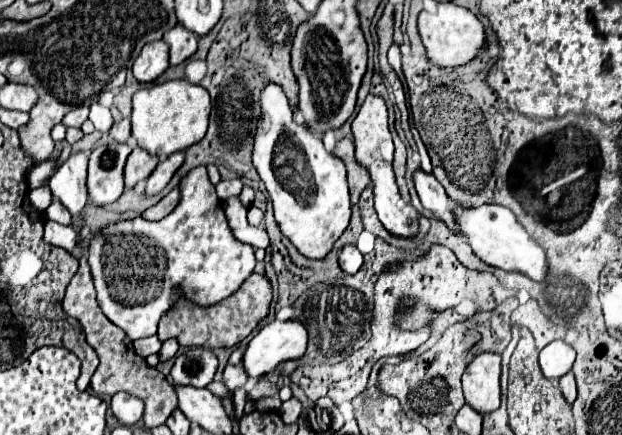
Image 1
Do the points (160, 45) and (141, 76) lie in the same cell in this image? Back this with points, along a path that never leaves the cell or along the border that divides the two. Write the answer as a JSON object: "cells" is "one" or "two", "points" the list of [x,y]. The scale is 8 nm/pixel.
{"cells":"one","points":[[149,73]]}

